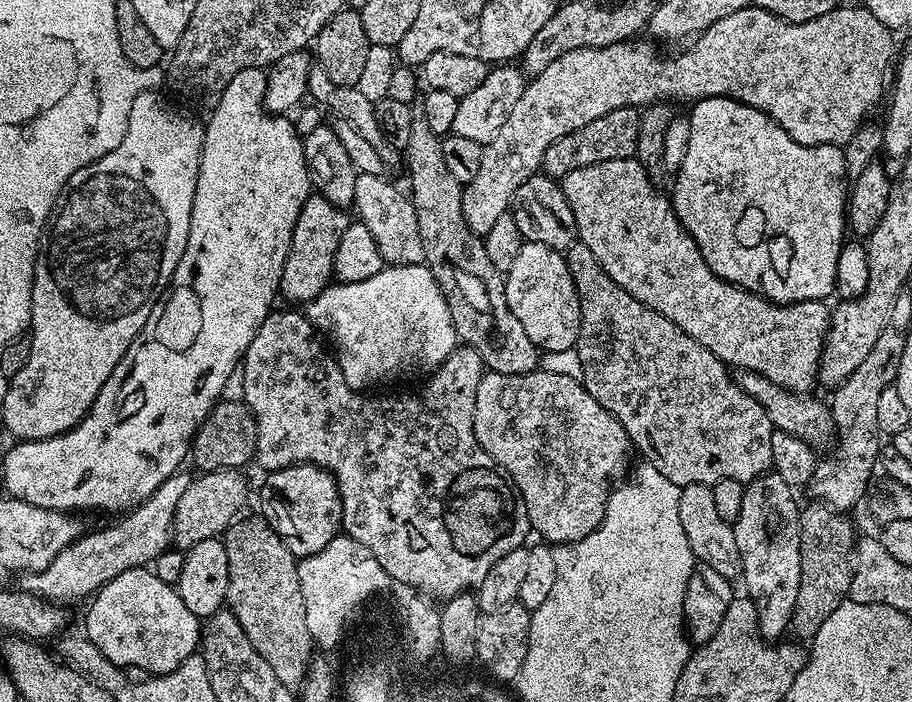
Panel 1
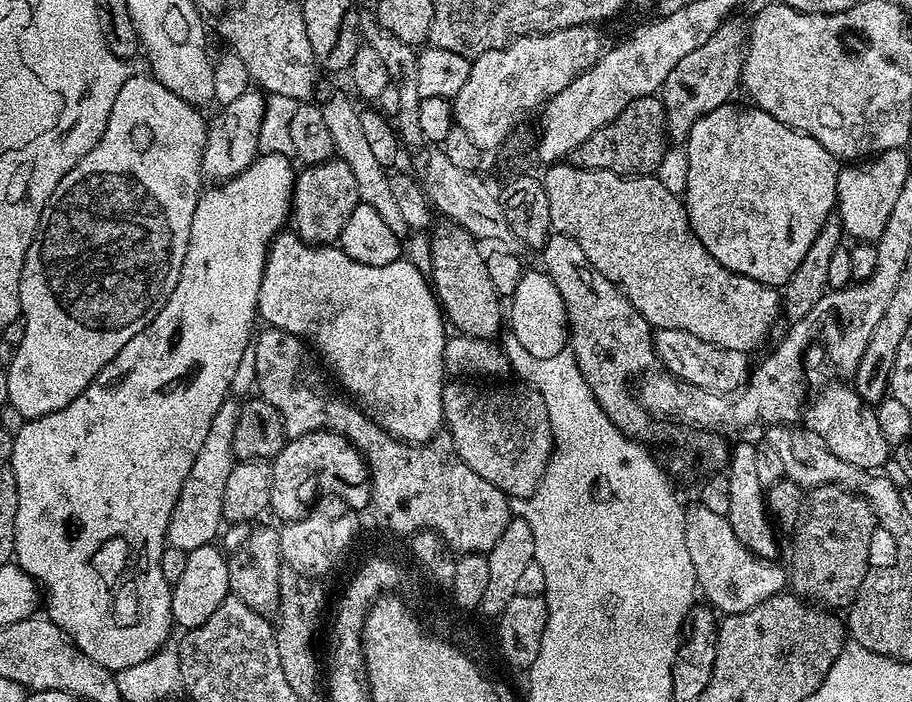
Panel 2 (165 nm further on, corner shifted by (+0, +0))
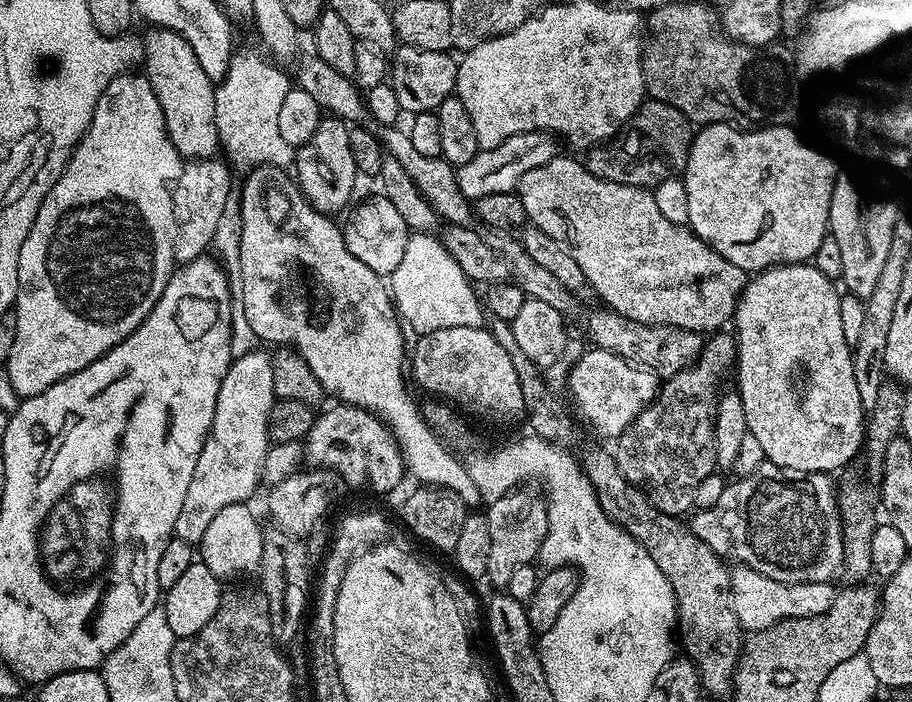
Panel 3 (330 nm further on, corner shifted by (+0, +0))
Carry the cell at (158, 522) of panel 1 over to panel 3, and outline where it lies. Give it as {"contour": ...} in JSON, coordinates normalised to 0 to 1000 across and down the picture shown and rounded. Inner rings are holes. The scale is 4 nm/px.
{"contour":[[[280,499],[255,511],[243,538],[239,573],[235,578],[235,601],[224,625],[221,647],[217,647],[213,681],[208,681],[200,728],[195,731],[192,768],[212,778],[218,776],[230,744],[235,744],[242,726],[248,726],[248,721],[275,714],[281,689],[286,688],[285,670],[296,637],[294,597],[304,568],[300,521],[293,500]]]}

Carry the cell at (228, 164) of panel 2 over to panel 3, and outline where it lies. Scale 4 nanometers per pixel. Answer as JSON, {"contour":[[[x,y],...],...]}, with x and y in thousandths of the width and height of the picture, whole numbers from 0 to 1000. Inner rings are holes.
{"contour":[[[229,225],[226,228],[212,228],[201,235],[196,254],[193,255],[189,268],[189,286],[191,288],[191,368],[194,377],[207,376],[209,370],[225,363],[234,352],[232,340],[239,321],[239,311],[247,298],[248,285],[255,278],[254,251],[255,241],[249,232],[240,234],[240,226]]]}

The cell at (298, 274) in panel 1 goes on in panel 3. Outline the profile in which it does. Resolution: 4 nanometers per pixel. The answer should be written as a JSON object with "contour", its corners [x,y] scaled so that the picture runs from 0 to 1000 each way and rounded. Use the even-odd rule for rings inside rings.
{"contour":[[[355,168],[343,194],[323,212],[322,255],[329,264],[329,275],[340,288],[345,302],[376,303],[387,289],[386,272],[390,268],[393,246],[388,219],[384,215],[382,185],[383,178],[378,172]]]}

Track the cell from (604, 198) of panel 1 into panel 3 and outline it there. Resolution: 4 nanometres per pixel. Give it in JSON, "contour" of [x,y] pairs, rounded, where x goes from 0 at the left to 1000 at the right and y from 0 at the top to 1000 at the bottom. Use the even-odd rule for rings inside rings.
{"contour":[[[612,219],[603,231],[599,231],[594,236],[586,236],[586,242],[572,248],[568,278],[575,295],[576,309],[581,315],[582,323],[594,326],[599,333],[603,333],[603,339],[607,339],[613,348],[623,352],[625,368],[629,368],[629,373],[634,373],[634,385],[638,385],[638,390],[643,390],[643,402],[645,403],[646,412],[650,417],[654,415],[663,427],[659,429],[670,443],[682,447],[695,459],[743,464],[745,467],[751,467],[758,473],[766,473],[769,476],[784,474],[786,470],[795,466],[794,460],[797,456],[799,460],[804,454],[807,446],[807,433],[811,427],[811,419],[818,403],[818,389],[809,379],[805,379],[800,373],[793,370],[777,348],[766,342],[760,333],[758,325],[731,315],[726,303],[721,301],[721,288],[717,288],[712,269],[696,268],[690,262],[679,262],[678,259],[661,256],[651,248],[647,248],[645,238],[637,232],[637,229],[635,234],[634,229],[626,228],[625,224],[618,222],[618,219]]]}

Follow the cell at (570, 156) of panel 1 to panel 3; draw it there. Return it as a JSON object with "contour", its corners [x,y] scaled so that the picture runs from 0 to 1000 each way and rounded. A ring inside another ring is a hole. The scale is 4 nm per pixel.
{"contour":[[[711,140],[679,191],[644,218],[643,236],[647,248],[661,256],[714,269],[749,246],[760,192],[760,178],[745,157],[725,142]]]}

